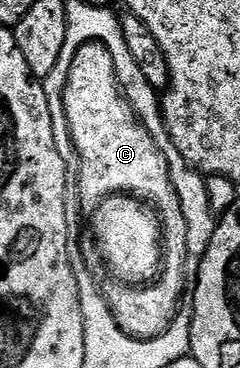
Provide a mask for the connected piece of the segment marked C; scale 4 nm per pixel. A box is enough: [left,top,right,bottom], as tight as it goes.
[64,42,188,342]

